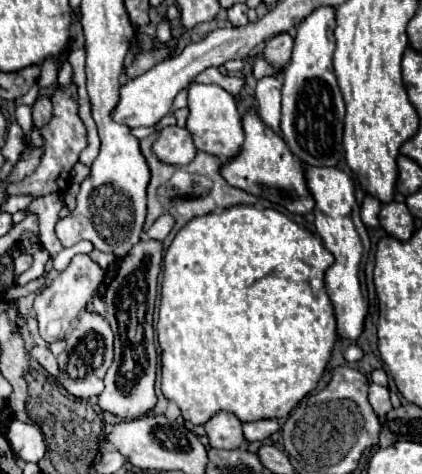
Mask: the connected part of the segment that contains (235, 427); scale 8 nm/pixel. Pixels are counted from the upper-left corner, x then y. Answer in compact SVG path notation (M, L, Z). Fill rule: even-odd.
M218 412L204 424L206 436L210 440L212 448L238 448L242 446L244 434L242 434L242 422L232 412Z

